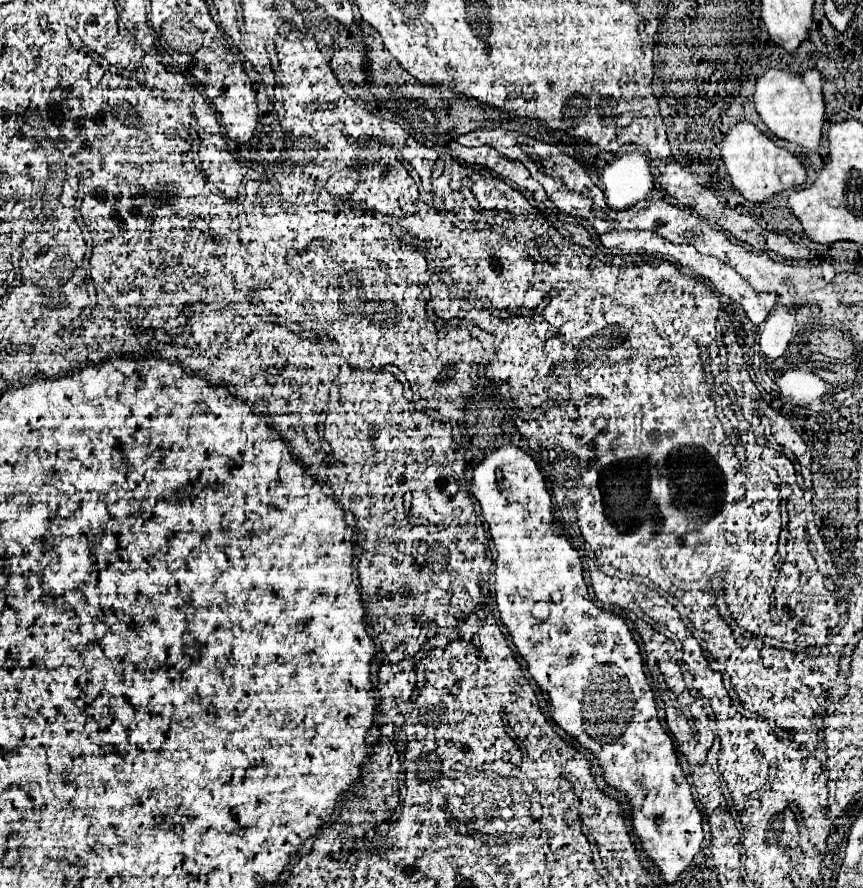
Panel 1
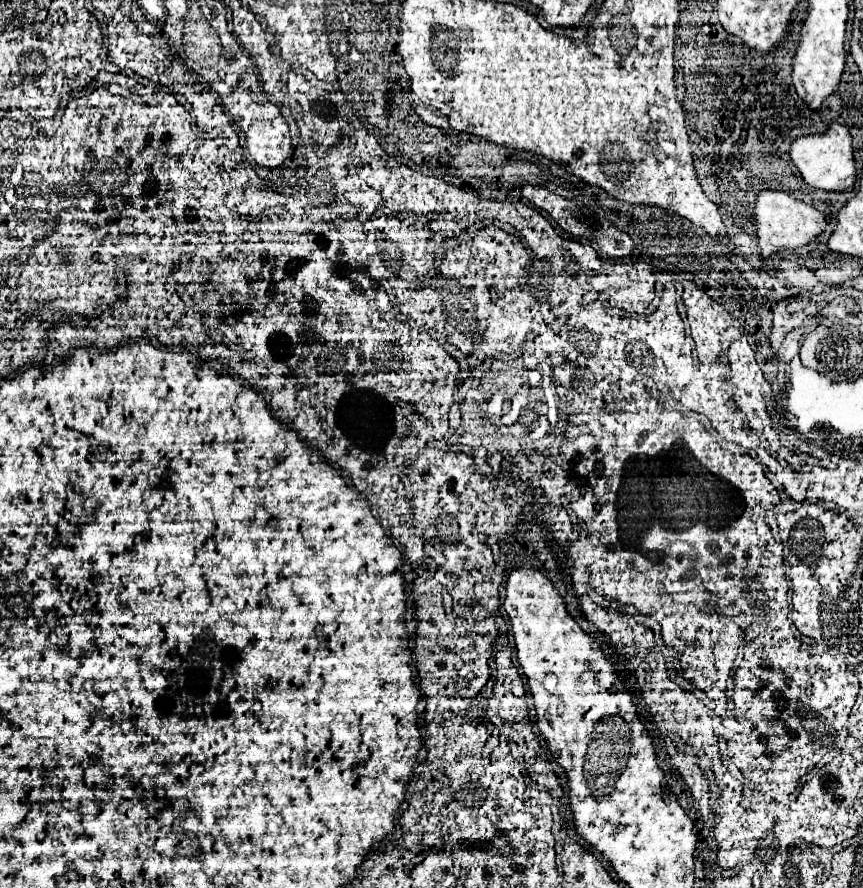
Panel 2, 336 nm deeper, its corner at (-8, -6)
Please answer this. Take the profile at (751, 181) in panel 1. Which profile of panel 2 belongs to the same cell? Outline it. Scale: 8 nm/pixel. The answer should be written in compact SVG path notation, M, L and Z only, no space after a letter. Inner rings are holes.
M780 190L760 192L756 202L756 224L758 224L758 244L762 248L762 260L768 260L770 256L782 250L802 248L826 230L826 218L822 216L822 212L818 212L814 206L808 206L792 198L790 192Z

